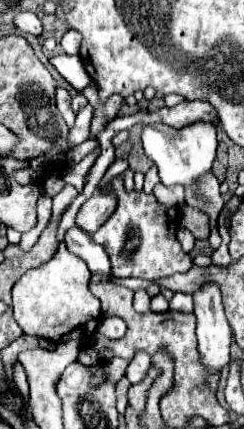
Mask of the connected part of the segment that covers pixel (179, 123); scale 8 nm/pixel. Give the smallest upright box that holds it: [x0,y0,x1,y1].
[144,99,218,129]

